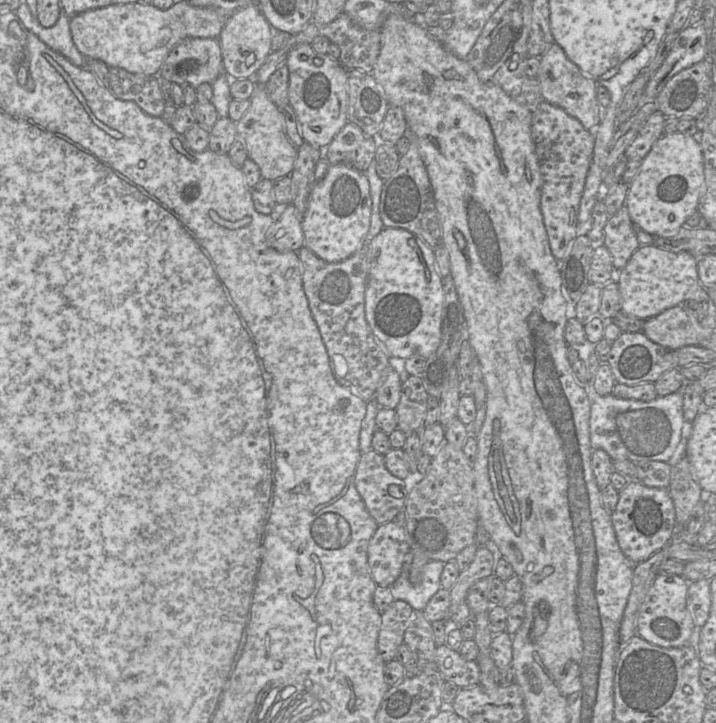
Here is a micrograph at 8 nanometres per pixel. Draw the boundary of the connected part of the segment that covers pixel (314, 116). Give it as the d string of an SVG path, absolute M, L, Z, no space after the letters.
M300 44L292 49L287 55L285 63L289 72L289 104L295 112L299 122L301 136L303 137L304 142L318 148L326 148L348 122L347 70L339 64L338 59L331 58L327 53L321 54L315 52L309 44Z

